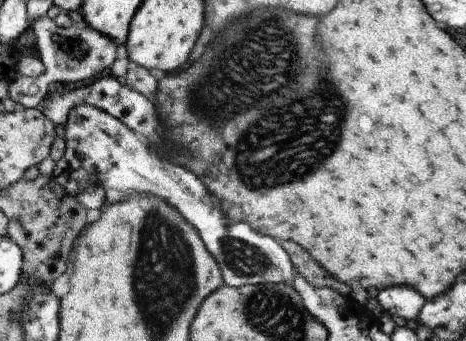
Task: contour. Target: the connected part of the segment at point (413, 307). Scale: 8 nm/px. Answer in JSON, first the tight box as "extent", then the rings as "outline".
{"extent":[377,286,426,321],"outline":[[[390,286],[382,289],[377,298],[384,313],[400,316],[407,321],[411,318],[416,319],[426,302],[425,297],[418,290],[412,290],[406,286]]]}

